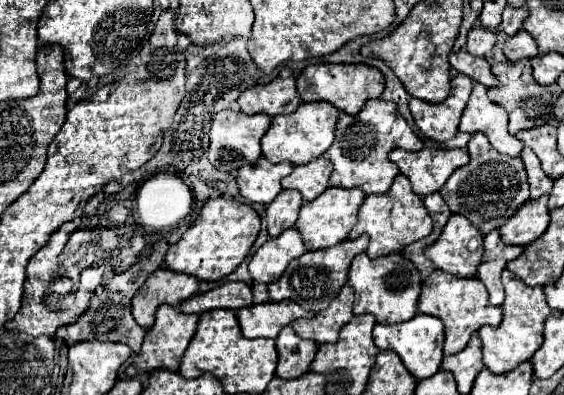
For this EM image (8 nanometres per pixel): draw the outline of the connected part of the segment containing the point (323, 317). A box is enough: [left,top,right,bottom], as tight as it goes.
[292,285,354,343]

